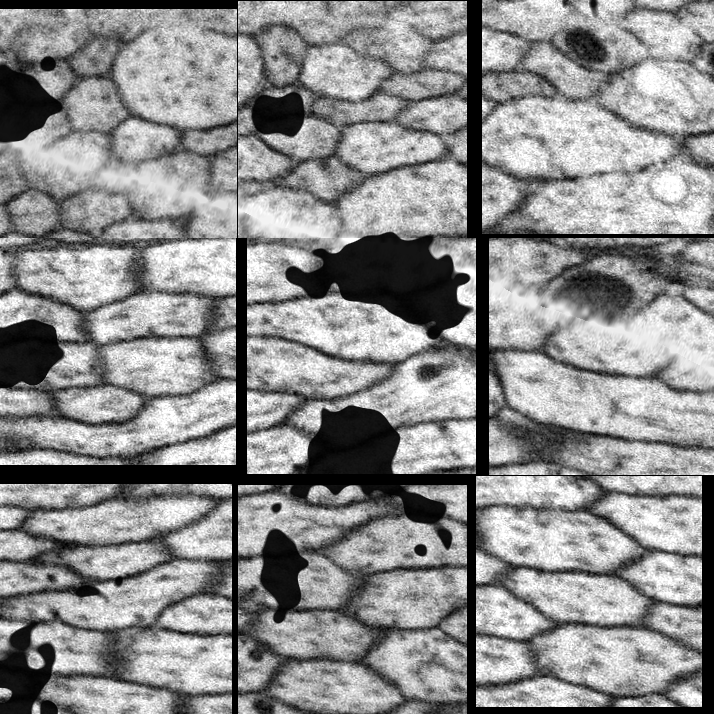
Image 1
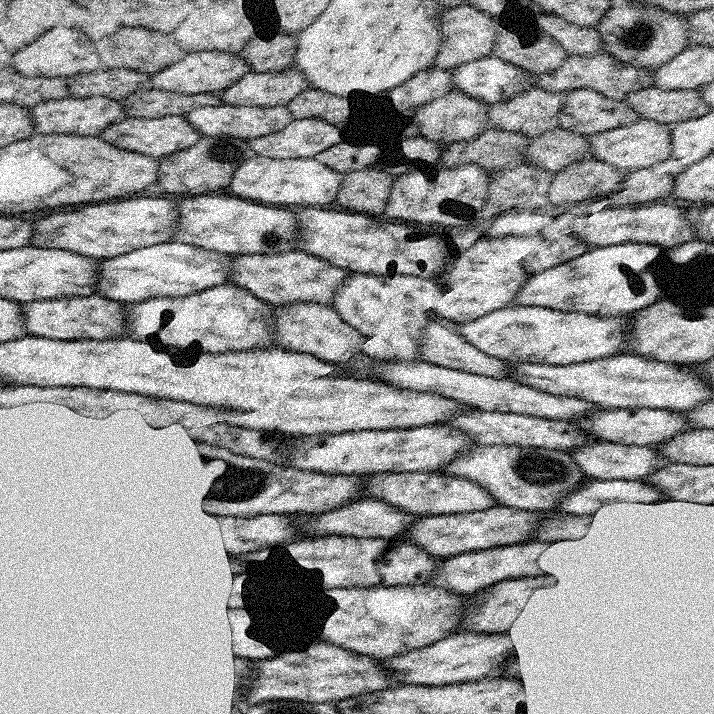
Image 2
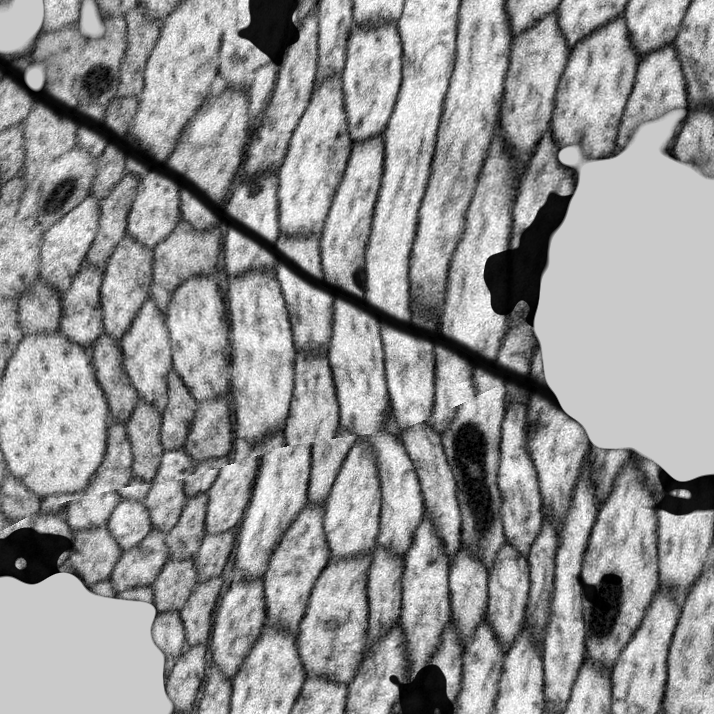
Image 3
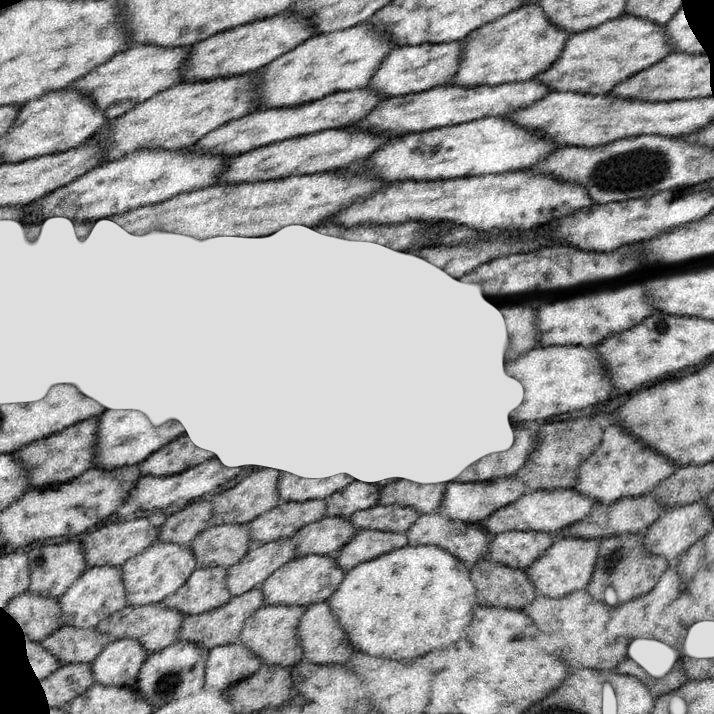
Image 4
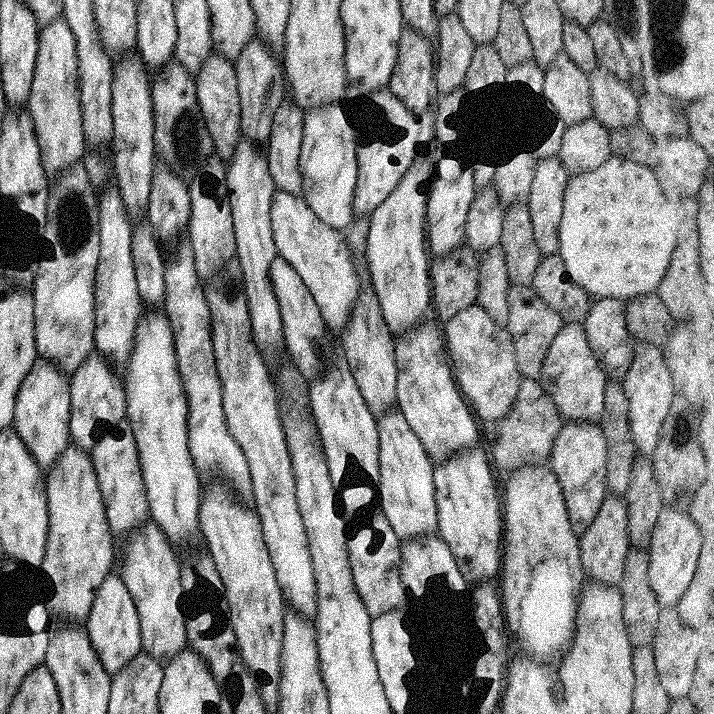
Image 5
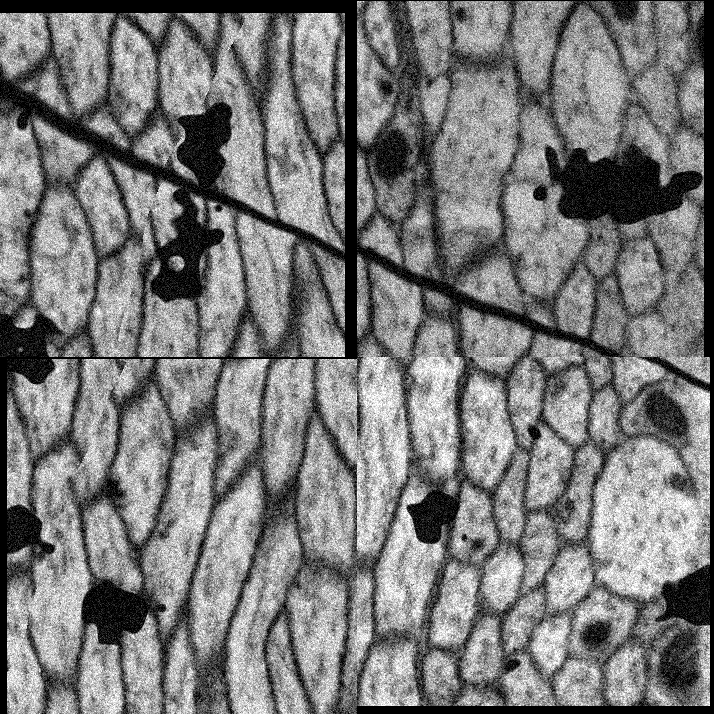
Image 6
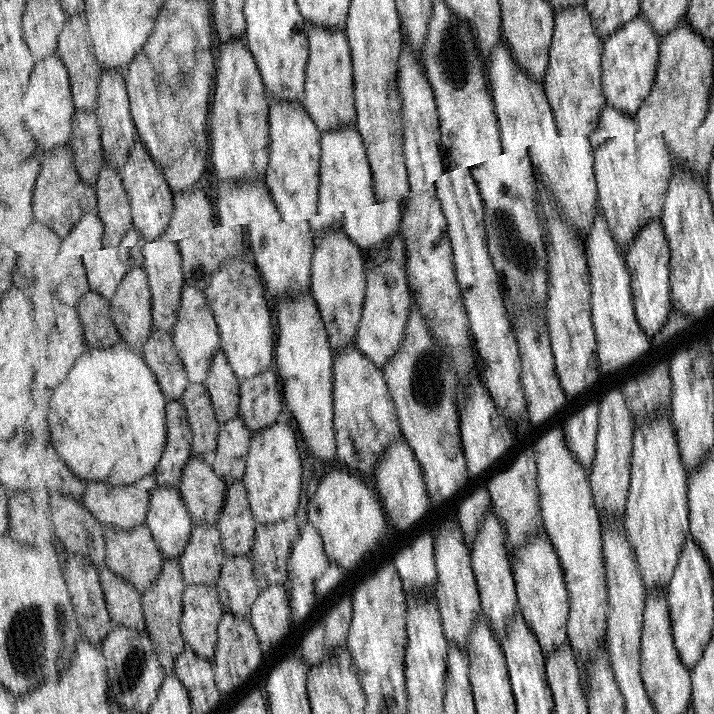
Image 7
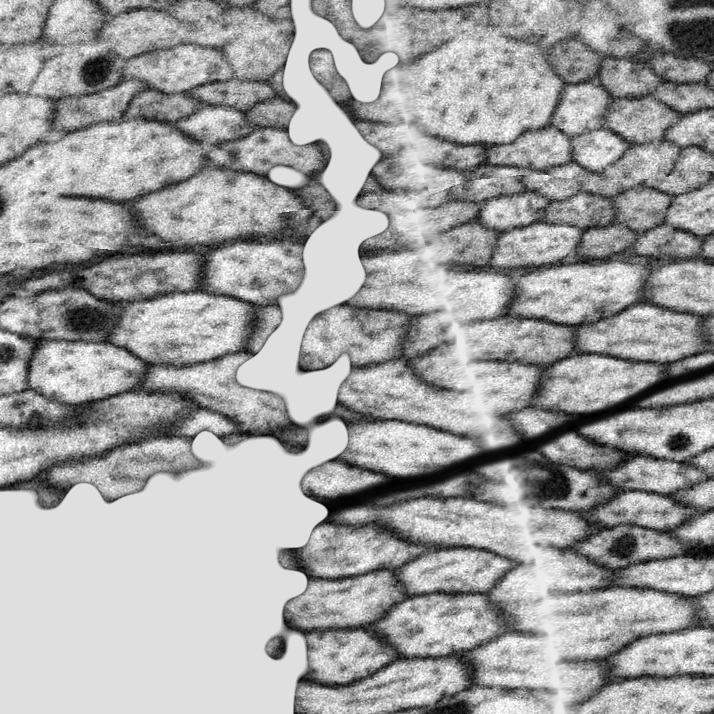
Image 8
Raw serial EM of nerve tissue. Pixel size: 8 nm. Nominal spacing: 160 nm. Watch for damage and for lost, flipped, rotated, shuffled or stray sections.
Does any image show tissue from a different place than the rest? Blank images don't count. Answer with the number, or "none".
none

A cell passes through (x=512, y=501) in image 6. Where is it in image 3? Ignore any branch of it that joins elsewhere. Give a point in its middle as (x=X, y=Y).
(x=177, y=423)

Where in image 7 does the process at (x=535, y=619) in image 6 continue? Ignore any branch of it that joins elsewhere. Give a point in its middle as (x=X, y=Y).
(x=204, y=490)

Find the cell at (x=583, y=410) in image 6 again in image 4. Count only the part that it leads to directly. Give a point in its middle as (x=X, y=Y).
(x=550, y=510)

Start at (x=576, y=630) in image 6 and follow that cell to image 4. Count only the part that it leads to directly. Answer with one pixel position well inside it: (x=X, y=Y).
(x=321, y=640)

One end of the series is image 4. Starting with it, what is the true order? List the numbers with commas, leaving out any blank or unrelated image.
4, 7, 2, 5, 3, 8, 1, 6

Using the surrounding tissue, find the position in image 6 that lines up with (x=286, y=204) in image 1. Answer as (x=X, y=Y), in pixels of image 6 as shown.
(x=506, y=399)

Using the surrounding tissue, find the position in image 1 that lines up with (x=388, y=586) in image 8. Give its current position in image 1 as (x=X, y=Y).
(x=311, y=623)

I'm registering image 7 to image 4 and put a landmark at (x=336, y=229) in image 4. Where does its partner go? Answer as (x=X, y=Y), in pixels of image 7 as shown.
(x=520, y=340)

